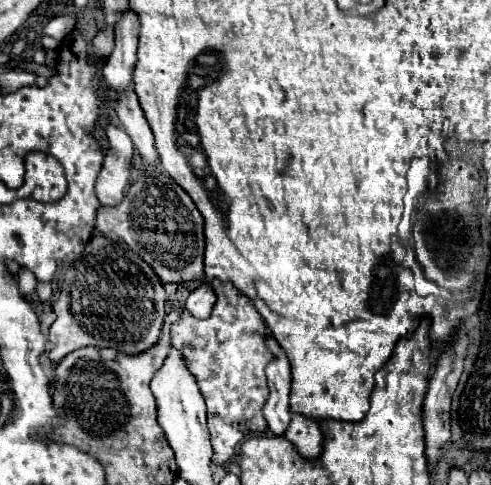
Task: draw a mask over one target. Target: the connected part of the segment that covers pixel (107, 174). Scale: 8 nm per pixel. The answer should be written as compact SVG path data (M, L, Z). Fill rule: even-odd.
M108 124L106 136L110 146L104 152L102 170L96 178L96 194L104 206L118 206L124 198L126 186L132 176L130 164L132 164L134 148L130 136L114 124Z

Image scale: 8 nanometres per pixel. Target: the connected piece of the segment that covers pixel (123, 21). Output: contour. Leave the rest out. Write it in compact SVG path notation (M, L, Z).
M128 6L120 12L120 18L114 28L114 50L104 64L100 76L112 86L118 94L122 94L128 86L132 86L132 74L136 66L136 46L138 46L138 28L140 16L132 12Z

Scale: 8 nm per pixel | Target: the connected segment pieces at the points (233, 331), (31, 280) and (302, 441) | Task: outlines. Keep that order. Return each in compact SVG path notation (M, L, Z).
M220 282L214 294L218 300L210 318L180 318L172 326L172 346L186 358L186 366L194 374L206 400L208 430L214 448L212 462L223 465L232 458L236 444L244 440L246 434L268 428L262 412L268 400L264 366L272 360L272 354L264 346L266 324L256 308L242 304L242 294L224 282Z
M20 268L20 272L18 272L18 288L20 288L20 294L24 294L24 296L34 294L36 292L36 284L38 284L36 276L28 268Z
M290 412L290 414L292 420L284 432L284 438L290 440L298 448L298 452L302 452L302 456L306 458L318 456L318 452L322 450L322 432L318 424L306 416L300 416L298 412Z

